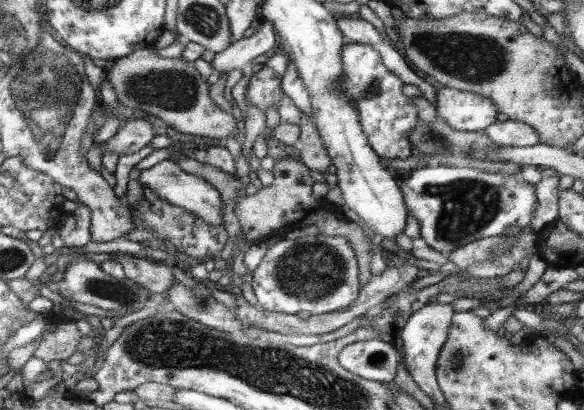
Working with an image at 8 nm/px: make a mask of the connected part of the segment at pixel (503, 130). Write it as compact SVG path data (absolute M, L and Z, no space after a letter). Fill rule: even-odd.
M515 120L495 122L484 132L488 134L494 144L499 146L519 147L540 144L540 137L535 128Z

